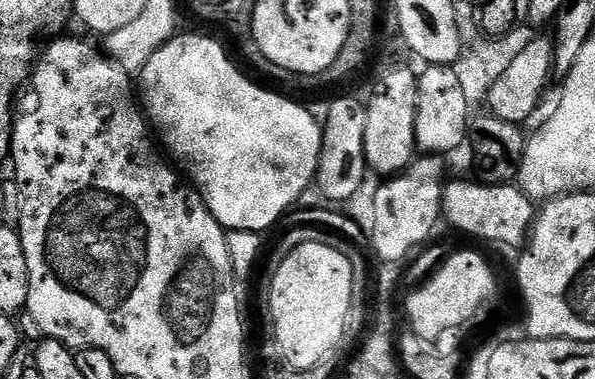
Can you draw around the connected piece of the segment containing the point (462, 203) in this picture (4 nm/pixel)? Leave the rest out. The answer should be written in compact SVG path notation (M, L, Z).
M451 181L446 182L443 190L443 212L442 216L455 229L460 229L463 233L468 233L471 237L480 237L483 241L496 241L499 245L519 245L522 246L528 240L531 227L535 223L537 216L537 205L532 198L528 197L518 184L504 183L492 185L490 183L478 183L474 185L471 181Z

